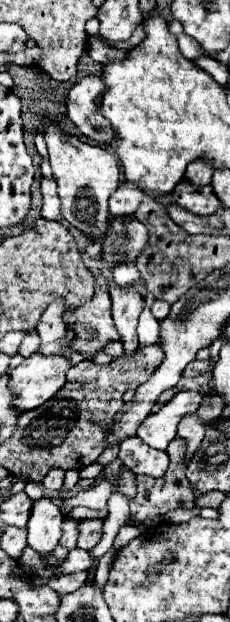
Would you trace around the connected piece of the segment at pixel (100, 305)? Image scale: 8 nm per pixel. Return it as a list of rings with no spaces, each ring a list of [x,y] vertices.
[[[96,289],[92,301],[88,301],[82,307],[78,307],[76,311],[64,311],[64,321],[66,321],[68,327],[74,327],[74,333],[76,333],[76,337],[72,341],[72,347],[78,353],[82,353],[84,357],[88,357],[88,359],[96,351],[100,351],[106,341],[118,339],[118,331],[116,331],[116,327],[112,323],[112,317],[110,317],[110,295],[104,289]]]

